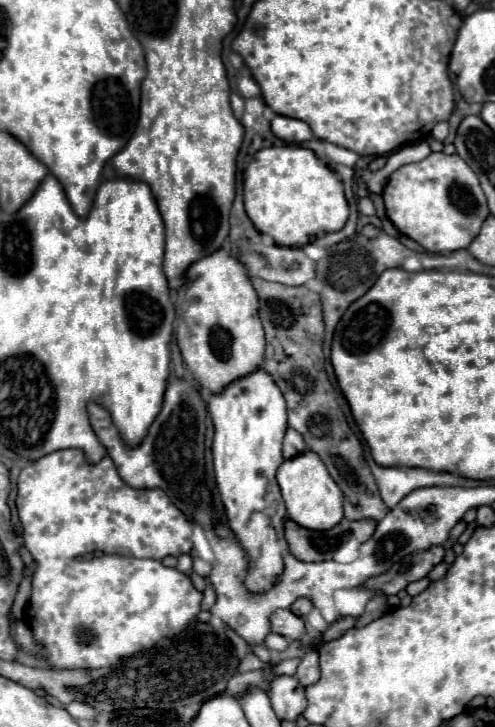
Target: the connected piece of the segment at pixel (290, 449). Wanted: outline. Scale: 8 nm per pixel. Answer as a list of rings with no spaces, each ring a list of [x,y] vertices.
[[[288,428],[286,430],[286,436],[284,436],[284,448],[282,448],[282,456],[284,458],[294,458],[296,454],[302,454],[306,450],[306,444],[304,444],[304,438],[296,432],[296,430],[292,430],[292,428]]]

